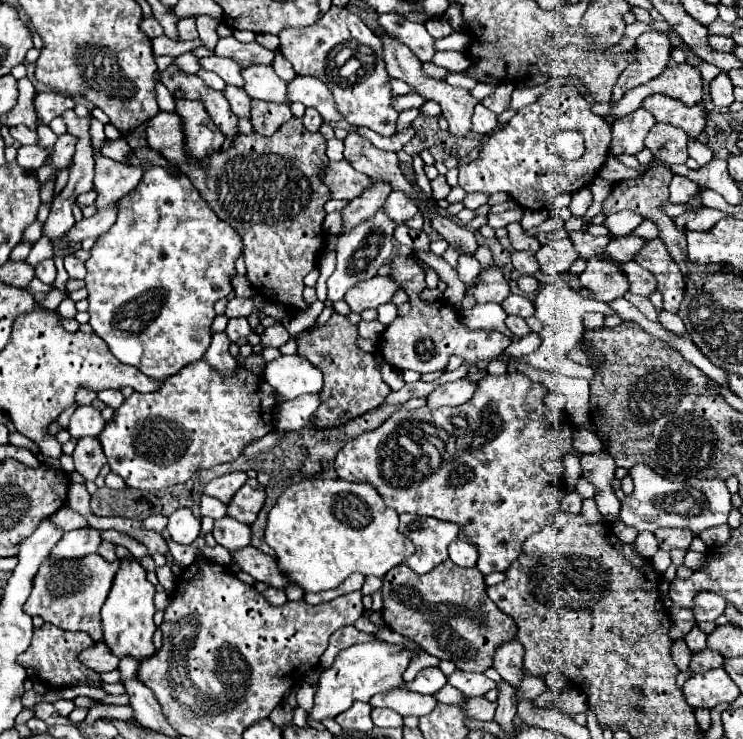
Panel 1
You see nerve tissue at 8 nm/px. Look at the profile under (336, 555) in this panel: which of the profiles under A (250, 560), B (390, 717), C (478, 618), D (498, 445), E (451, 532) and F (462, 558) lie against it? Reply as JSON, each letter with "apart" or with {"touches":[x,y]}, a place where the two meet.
{"A":{"touches":[281,570]},"B":"apart","C":{"touches":[392,568]},"D":{"touches":[374,489]},"E":{"touches":[408,537]},"F":"apart"}

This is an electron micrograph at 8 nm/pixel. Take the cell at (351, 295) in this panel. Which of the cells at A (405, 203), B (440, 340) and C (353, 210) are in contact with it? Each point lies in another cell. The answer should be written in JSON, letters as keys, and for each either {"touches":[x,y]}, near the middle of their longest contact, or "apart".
{"A":"apart","B":{"touches":[393,281]},"C":"apart"}

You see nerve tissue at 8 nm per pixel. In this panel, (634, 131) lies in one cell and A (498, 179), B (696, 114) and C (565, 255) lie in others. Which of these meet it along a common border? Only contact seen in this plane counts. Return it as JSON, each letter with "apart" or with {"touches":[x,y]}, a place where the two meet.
{"A":{"touches":[610,140]},"B":{"touches":[649,112]},"C":"apart"}

